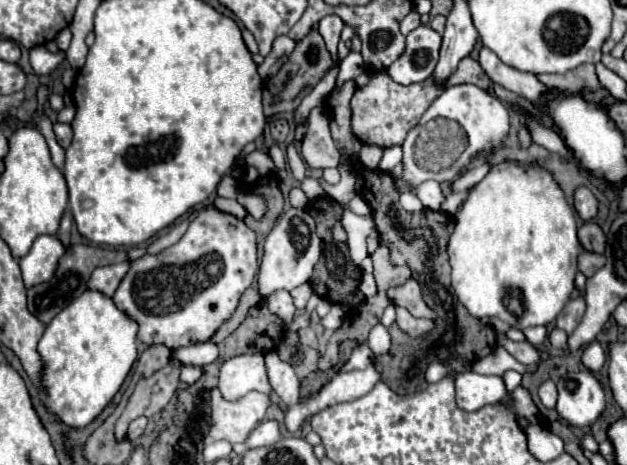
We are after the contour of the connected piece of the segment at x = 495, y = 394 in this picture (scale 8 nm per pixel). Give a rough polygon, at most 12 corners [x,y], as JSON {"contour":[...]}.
{"contour":[[464,370],[456,378],[456,404],[466,412],[506,398],[500,376]]}

